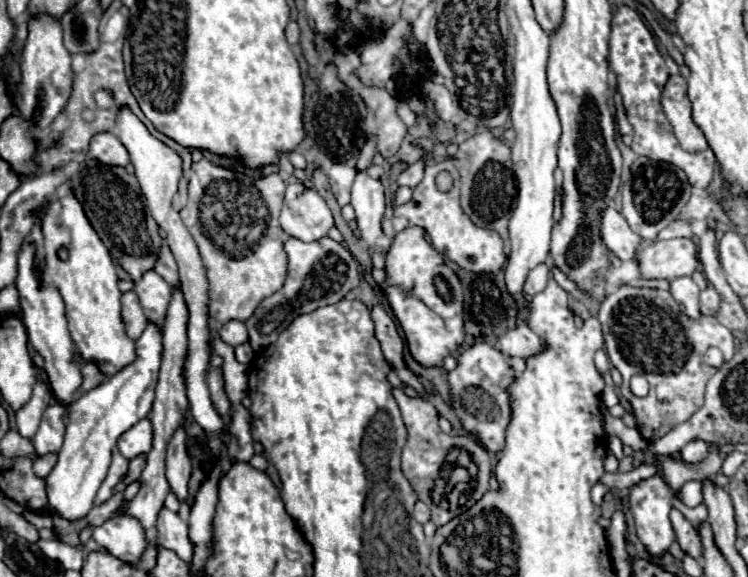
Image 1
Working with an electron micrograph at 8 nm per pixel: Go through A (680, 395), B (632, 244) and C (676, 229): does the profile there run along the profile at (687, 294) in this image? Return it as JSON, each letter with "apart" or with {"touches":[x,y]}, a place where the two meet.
{"A":{"touches":[681,309]},"B":"apart","C":"apart"}

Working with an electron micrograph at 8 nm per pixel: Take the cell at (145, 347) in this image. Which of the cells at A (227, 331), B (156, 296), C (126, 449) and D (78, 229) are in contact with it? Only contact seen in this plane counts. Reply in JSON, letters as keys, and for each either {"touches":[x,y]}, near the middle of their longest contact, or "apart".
{"A":"apart","B":{"touches":[155,322]},"C":{"touches":[129,428]},"D":{"touches":[126,364]}}

